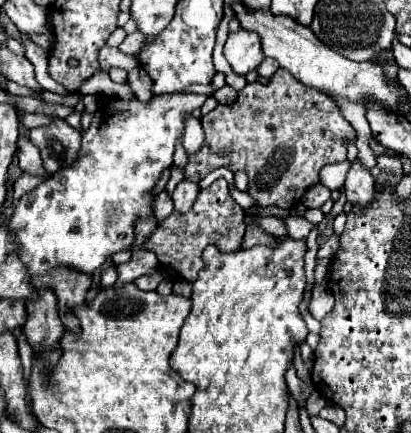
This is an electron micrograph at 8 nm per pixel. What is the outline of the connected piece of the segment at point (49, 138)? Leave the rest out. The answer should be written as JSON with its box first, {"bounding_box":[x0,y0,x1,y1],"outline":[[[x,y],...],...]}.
{"bounding_box":[31,118,81,176],"outline":[[[59,118],[47,128],[33,128],[31,142],[41,150],[43,166],[49,176],[69,166],[81,150],[81,134]]]}

